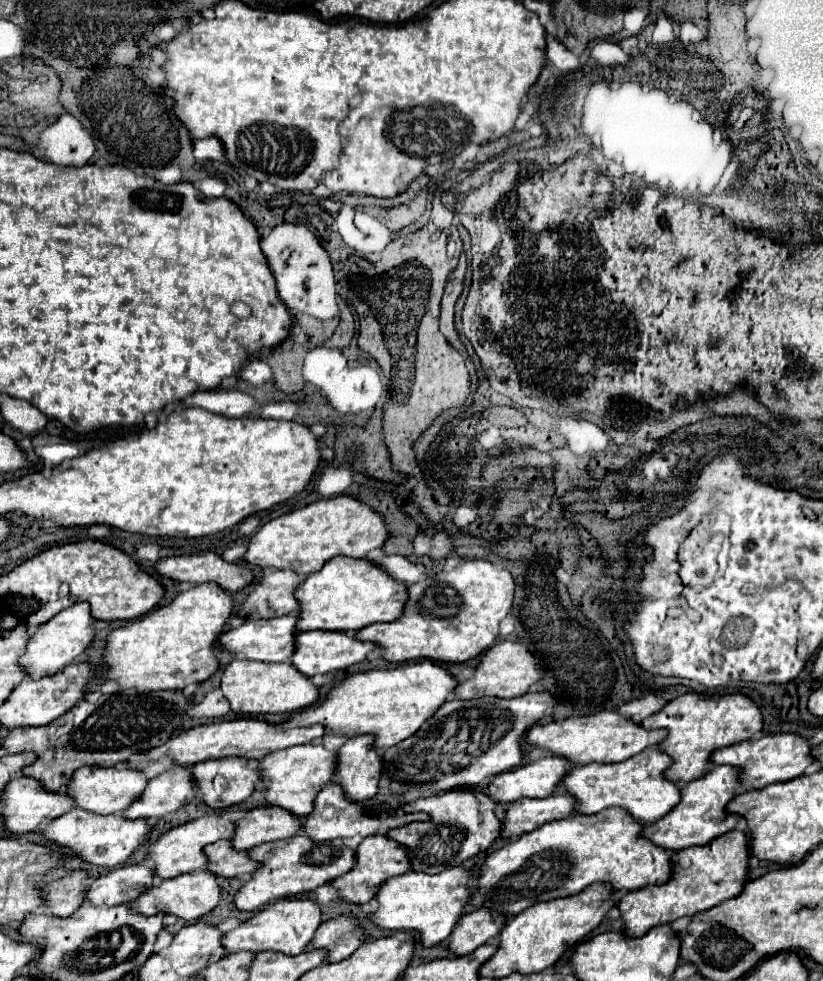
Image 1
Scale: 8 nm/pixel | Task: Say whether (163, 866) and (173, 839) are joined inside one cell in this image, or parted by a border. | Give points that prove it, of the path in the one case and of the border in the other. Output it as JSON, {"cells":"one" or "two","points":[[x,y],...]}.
{"cells":"one","points":[[164,843]]}

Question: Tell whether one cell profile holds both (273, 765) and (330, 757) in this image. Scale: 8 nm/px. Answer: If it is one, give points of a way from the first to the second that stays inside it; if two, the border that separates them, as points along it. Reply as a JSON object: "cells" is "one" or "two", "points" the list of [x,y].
{"cells":"one","points":[[289,758],[311,753]]}

